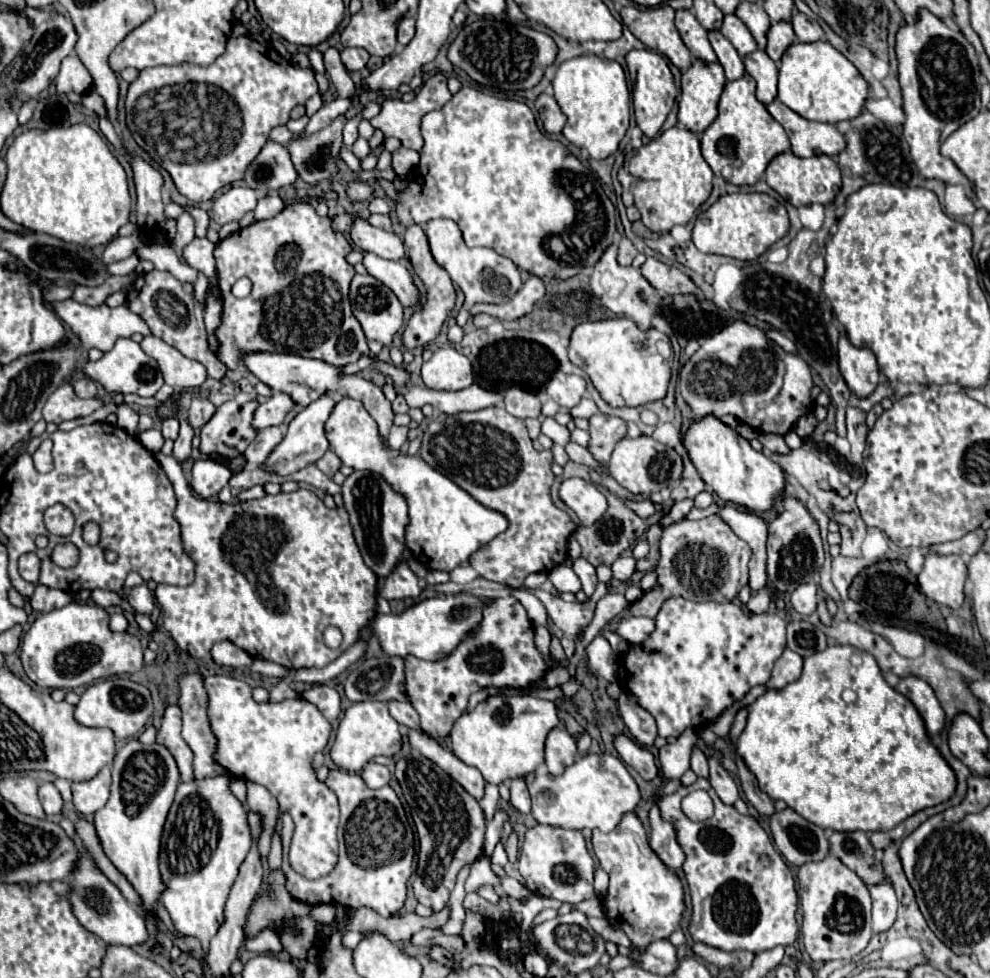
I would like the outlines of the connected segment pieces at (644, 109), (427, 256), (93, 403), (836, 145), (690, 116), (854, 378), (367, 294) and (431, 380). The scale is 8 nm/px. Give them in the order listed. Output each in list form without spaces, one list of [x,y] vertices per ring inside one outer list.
[[[631,50],[627,54],[627,68],[629,68],[629,78],[633,84],[633,110],[635,110],[635,122],[641,128],[641,132],[647,138],[655,138],[671,112],[677,96],[677,86],[673,82],[673,74],[667,66],[667,60],[653,52],[653,50]]]
[[[413,224],[413,226],[407,228],[407,232],[405,232],[405,246],[407,246],[409,260],[411,260],[413,268],[415,268],[415,272],[419,274],[419,278],[425,282],[425,286],[429,290],[429,302],[411,316],[411,320],[409,320],[407,328],[405,328],[403,344],[405,344],[405,348],[411,350],[411,348],[417,348],[417,346],[427,346],[431,340],[437,338],[445,318],[449,316],[449,312],[455,306],[455,290],[453,290],[453,284],[451,284],[451,278],[449,278],[447,270],[435,262],[431,250],[429,250],[429,240],[427,240],[427,234],[425,234],[423,226]]]
[[[65,382],[47,398],[47,404],[43,408],[43,418],[47,422],[61,424],[63,420],[75,420],[75,418],[89,416],[95,410],[99,410],[101,406],[103,406],[103,402],[97,398],[91,398],[91,400],[79,398],[73,392],[73,386],[69,382]]]
[[[773,100],[767,110],[785,128],[791,140],[791,150],[799,158],[811,158],[819,154],[833,158],[847,146],[843,134],[837,132],[835,124],[805,120],[779,100]]]
[[[693,58],[693,64],[681,78],[679,122],[693,134],[703,134],[717,118],[719,96],[725,86],[723,66],[719,62],[707,64]]]
[[[845,334],[839,338],[839,368],[857,398],[867,398],[875,392],[879,380],[875,354],[869,348],[855,348]]]
[[[355,274],[353,282],[351,282],[351,304],[353,304],[353,314],[361,322],[367,340],[379,340],[383,346],[389,348],[392,362],[395,365],[401,364],[403,354],[401,350],[392,345],[392,342],[397,330],[403,326],[403,306],[397,300],[397,296],[391,292],[391,288],[387,288],[383,282],[379,282],[377,278],[373,278],[369,274],[365,274],[365,276]]]
[[[443,346],[423,364],[421,376],[427,388],[433,390],[461,390],[475,381],[469,358],[453,346]]]

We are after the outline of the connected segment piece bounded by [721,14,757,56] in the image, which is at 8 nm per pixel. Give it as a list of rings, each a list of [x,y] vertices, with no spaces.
[[[735,14],[725,16],[723,26],[721,26],[721,34],[735,46],[735,50],[741,56],[747,56],[747,54],[757,50],[757,42],[753,40],[751,32],[747,30],[747,26]]]

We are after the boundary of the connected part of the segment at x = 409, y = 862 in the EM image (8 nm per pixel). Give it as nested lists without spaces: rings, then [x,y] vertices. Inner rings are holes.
[[[331,770],[327,786],[335,792],[341,808],[341,832],[347,856],[339,856],[335,868],[319,880],[309,880],[297,874],[289,860],[289,842],[293,836],[293,820],[289,812],[281,814],[281,838],[283,838],[283,864],[281,870],[287,876],[287,890],[295,900],[301,900],[309,906],[315,904],[341,904],[349,908],[367,906],[381,916],[393,916],[401,910],[407,894],[407,882],[413,874],[415,858],[415,830],[409,824],[403,804],[391,786],[371,790],[365,786],[363,778],[355,772]],[[377,800],[383,804],[383,810],[359,810],[363,802]]]

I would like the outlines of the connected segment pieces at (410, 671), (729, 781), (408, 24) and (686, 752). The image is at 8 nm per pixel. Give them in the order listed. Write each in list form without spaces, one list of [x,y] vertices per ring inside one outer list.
[[[497,598],[483,610],[481,628],[459,644],[459,648],[439,660],[423,662],[419,658],[405,658],[405,688],[411,706],[421,716],[423,730],[433,736],[447,736],[455,720],[465,712],[467,700],[473,692],[495,686],[495,688],[529,688],[545,676],[547,666],[533,644],[533,626],[527,618],[525,608],[517,598]]]
[[[709,758],[709,768],[711,768],[711,778],[709,778],[709,782],[711,782],[713,790],[717,792],[717,796],[719,796],[725,804],[733,806],[735,800],[739,798],[739,790],[737,790],[735,780],[729,776],[729,772],[721,766],[721,762],[719,762],[717,758]]]
[[[403,18],[397,26],[397,40],[399,44],[409,44],[411,38],[415,36],[415,18]]]
[[[685,730],[675,744],[667,744],[659,750],[662,780],[680,779],[690,769],[690,758],[699,736],[695,730]]]

